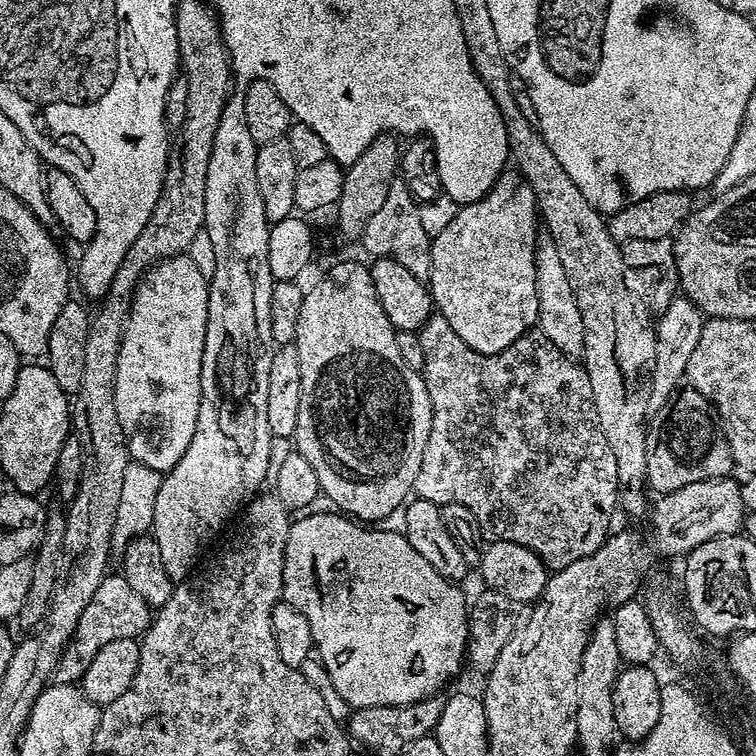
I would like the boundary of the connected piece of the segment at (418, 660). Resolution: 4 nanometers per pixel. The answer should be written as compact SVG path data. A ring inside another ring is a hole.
M309 511L301 520L293 519L288 526L288 537L286 538L286 554L284 555L284 591L282 593L283 603L294 606L294 610L301 612L310 622L310 634L312 635L312 646L315 655L326 666L326 674L330 674L330 682L334 682L334 690L346 698L349 709L369 708L370 706L390 706L391 704L413 704L424 700L427 696L435 696L441 691L440 687L447 682L451 676L460 672L460 660L465 659L468 647L468 628L470 604L464 601L464 592L459 583L447 580L414 546L410 546L407 536L396 532L379 532L379 527L365 526L339 511L316 512Z

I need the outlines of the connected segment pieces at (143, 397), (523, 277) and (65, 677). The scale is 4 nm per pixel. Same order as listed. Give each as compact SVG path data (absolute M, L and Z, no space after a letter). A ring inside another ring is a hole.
M186 254L171 256L169 260L153 264L136 285L122 346L118 350L114 406L118 410L118 422L122 422L124 436L128 439L128 455L135 463L161 474L169 472L182 458L182 454L186 454L186 446L190 446L190 438L194 438L198 422L208 281L202 278L198 266L194 266Z
M505 170L482 199L455 211L444 229L432 236L432 265L426 283L435 311L450 322L454 334L470 350L498 354L533 331L538 321L534 190L519 172Z
M123 574L105 575L104 581L94 590L94 598L82 610L82 618L78 618L78 626L64 647L60 664L54 670L52 680L57 684L76 684L83 681L84 672L90 666L94 654L106 646L106 642L114 642L118 638L140 638L147 632L154 619L153 609L134 590L130 590L130 582L126 582Z

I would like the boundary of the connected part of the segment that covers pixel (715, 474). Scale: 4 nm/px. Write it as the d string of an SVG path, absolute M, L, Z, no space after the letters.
M681 386L661 408L651 413L646 438L646 484L656 494L682 490L682 486L690 486L690 482L706 482L707 480L723 480L734 472L732 451L728 445L728 437L724 435L714 409L697 388Z

